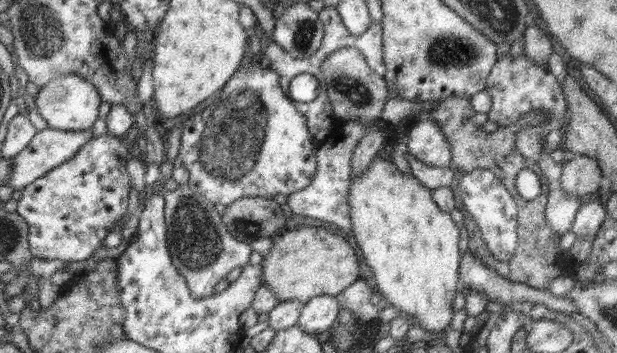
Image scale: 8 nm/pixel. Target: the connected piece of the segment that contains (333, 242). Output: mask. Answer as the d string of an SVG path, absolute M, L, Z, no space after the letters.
M299 227L286 231L274 241L271 251L263 257L263 284L277 296L279 302L295 300L302 305L315 296L338 297L361 275L357 255L351 245L321 227Z

